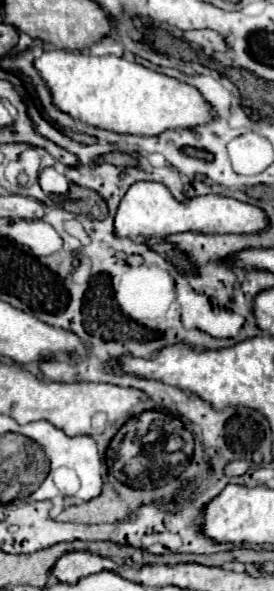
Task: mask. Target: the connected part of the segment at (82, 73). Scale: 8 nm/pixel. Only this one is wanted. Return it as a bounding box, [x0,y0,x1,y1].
[34,50,216,136]

